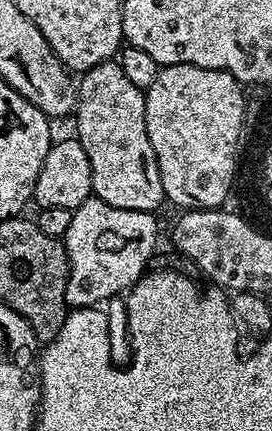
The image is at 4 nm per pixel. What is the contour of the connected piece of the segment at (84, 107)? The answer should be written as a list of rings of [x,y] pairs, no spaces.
[[[104,60],[99,66],[87,70],[77,84],[77,132],[75,138],[87,150],[91,161],[91,186],[93,196],[108,205],[122,210],[137,210],[156,213],[160,204],[166,203],[163,182],[159,178],[159,162],[155,150],[151,150],[151,138],[147,138],[145,117],[145,92],[123,74],[123,66],[116,60]]]

